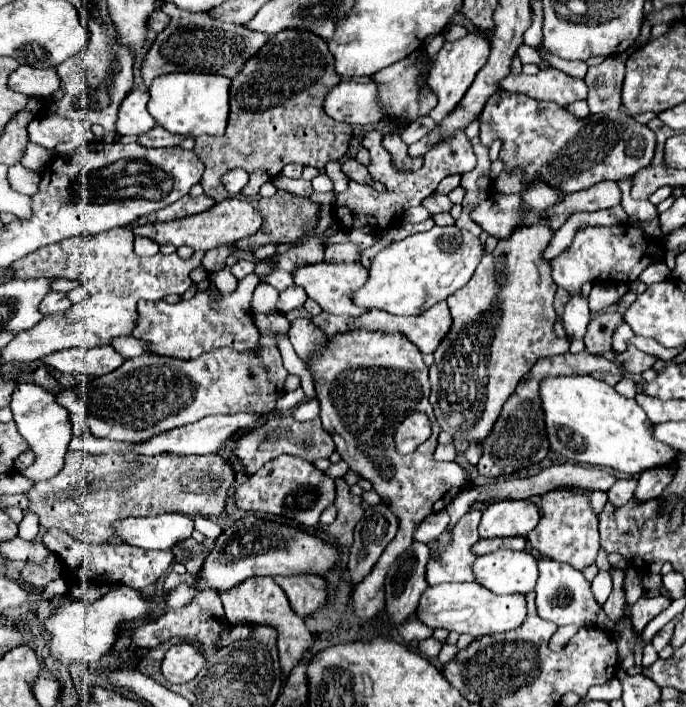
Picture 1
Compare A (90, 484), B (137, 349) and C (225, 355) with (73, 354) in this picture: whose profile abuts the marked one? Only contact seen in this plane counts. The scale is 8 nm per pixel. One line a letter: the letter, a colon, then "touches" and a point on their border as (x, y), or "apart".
A: apart
B: touches (117, 351)
C: touches (109, 372)

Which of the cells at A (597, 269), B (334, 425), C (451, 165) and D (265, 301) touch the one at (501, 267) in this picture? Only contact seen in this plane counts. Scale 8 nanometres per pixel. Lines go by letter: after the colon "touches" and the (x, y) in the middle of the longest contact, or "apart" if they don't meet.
A: touches (551, 276)
B: touches (430, 403)
C: apart
D: apart

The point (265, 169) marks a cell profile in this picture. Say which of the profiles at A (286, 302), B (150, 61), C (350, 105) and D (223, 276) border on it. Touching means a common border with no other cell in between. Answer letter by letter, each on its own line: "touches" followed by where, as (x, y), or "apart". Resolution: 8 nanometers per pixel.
A: apart
B: touches (249, 58)
C: touches (328, 113)
D: apart

